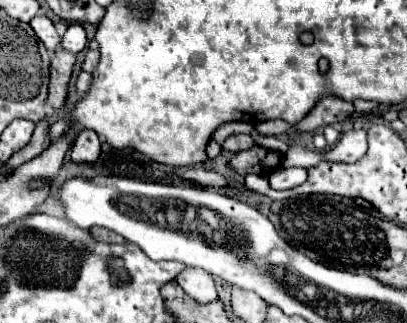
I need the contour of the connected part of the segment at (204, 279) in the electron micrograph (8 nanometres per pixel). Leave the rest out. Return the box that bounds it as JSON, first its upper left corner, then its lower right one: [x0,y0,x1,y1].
[175,268,217,304]

